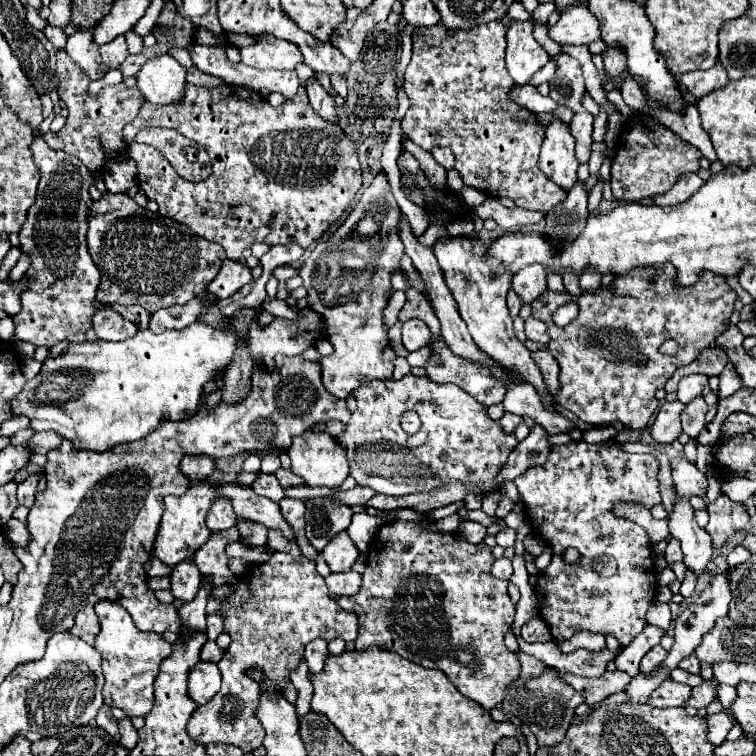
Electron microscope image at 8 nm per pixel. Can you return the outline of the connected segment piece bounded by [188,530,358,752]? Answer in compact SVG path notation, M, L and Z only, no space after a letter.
M236 530L218 532L194 554L194 562L204 578L210 578L212 588L230 586L230 596L222 602L224 630L232 636L232 642L218 662L222 672L220 692L204 706L198 706L188 722L188 734L200 742L234 744L244 752L252 752L262 746L264 730L254 716L260 702L260 684L250 680L250 668L262 668L266 684L276 688L286 686L288 674L300 664L304 646L314 638L344 638L354 642L358 636L358 620L352 612L344 612L330 596L324 578L316 572L316 564L306 556L294 560L284 552L274 552L270 562L254 566L248 578L238 578L228 570L226 544L236 540Z

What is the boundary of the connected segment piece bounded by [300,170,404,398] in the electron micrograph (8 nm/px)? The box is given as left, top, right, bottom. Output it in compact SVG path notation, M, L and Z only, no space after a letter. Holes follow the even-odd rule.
M380 170L338 230L328 240L318 242L300 268L300 278L308 290L308 306L324 316L328 340L334 346L334 352L320 360L322 382L338 398L346 398L366 380L392 376L396 354L388 344L382 312L392 296L390 278L400 270L400 258L404 256L404 244L400 244L396 228L400 216L386 172ZM360 224L376 226L368 236L362 236Z

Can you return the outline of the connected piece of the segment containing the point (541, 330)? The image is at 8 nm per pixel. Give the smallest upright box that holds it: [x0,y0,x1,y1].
[526,318,550,344]

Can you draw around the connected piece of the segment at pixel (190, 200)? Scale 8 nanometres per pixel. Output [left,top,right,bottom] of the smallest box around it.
[126,84,362,260]

